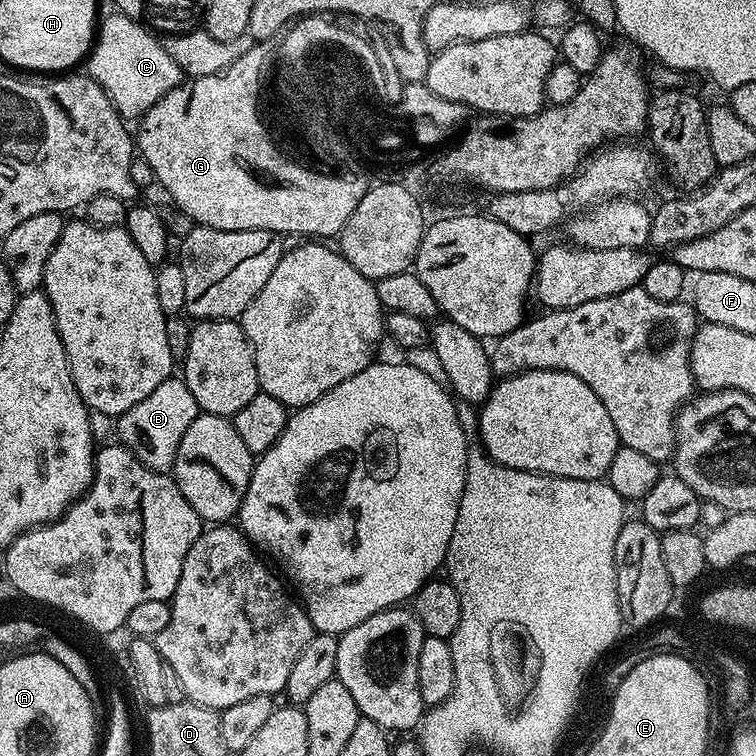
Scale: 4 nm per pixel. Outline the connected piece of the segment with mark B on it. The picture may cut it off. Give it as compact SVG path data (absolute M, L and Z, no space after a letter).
M169 378L158 386L158 390L146 394L138 406L130 406L115 421L119 443L136 455L150 470L171 473L176 467L178 442L182 442L182 434L186 434L190 422L201 413L198 402L194 402L194 394L190 394L190 386L182 378Z

